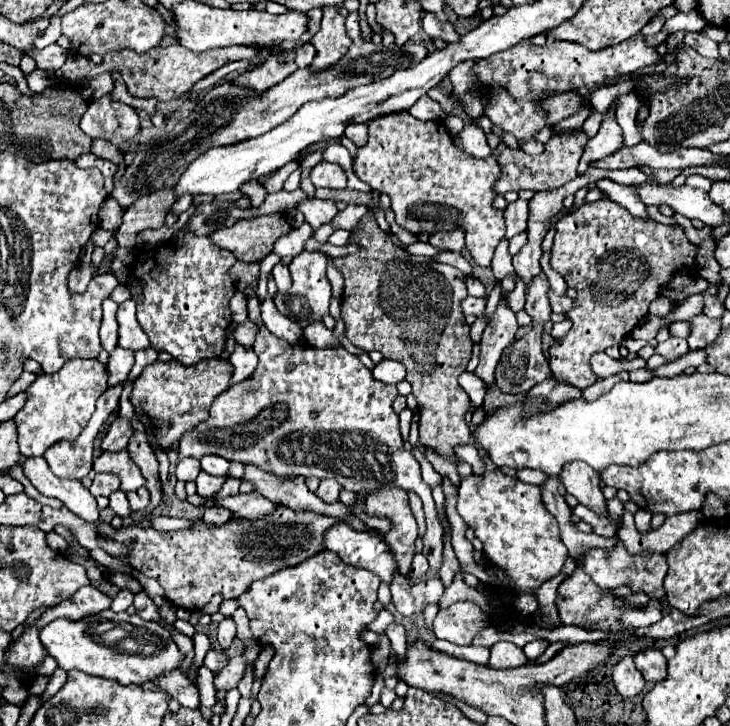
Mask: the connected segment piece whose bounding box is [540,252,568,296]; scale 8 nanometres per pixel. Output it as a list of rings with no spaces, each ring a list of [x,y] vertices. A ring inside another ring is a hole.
[[[542,254],[542,258],[540,258],[540,266],[542,266],[542,272],[546,274],[546,278],[548,278],[548,282],[550,282],[550,286],[552,286],[552,290],[556,292],[556,294],[560,294],[560,296],[564,296],[564,292],[566,292],[566,282],[564,282],[564,278],[550,266],[550,254]]]

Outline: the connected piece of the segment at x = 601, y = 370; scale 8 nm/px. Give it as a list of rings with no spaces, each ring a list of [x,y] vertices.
[[[598,352],[592,356],[590,364],[592,364],[592,370],[598,378],[608,378],[608,376],[614,376],[620,372],[632,372],[632,370],[644,368],[646,362],[640,356],[636,356],[632,360],[612,360],[604,352]]]

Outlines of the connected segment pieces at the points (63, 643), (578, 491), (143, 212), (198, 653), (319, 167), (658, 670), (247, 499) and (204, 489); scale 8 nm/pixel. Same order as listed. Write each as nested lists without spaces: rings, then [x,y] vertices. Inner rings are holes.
[[[96,612],[94,616],[84,616],[82,620],[52,620],[46,628],[40,632],[42,646],[46,648],[48,656],[52,656],[58,662],[58,668],[70,672],[80,670],[90,676],[100,676],[108,680],[118,680],[120,684],[142,684],[144,680],[154,680],[156,676],[174,670],[182,662],[182,652],[170,638],[170,632],[164,630],[156,622],[142,622],[140,616],[130,616],[128,612]]]
[[[570,462],[562,466],[560,482],[564,484],[566,492],[572,494],[580,504],[588,506],[590,510],[608,516],[606,512],[606,498],[600,490],[600,476],[584,462]]]
[[[166,186],[148,198],[138,198],[134,206],[124,212],[122,226],[116,234],[116,240],[124,248],[136,245],[138,233],[146,228],[158,229],[164,225],[166,210],[176,202],[172,186]]]
[[[196,633],[193,636],[194,642],[194,662],[192,663],[192,668],[185,674],[187,678],[192,678],[195,672],[203,665],[203,660],[207,651],[210,649],[209,637],[204,633]]]
[[[320,162],[312,168],[310,180],[316,188],[334,188],[344,190],[346,188],[346,172],[338,164]]]
[[[642,650],[634,656],[634,662],[636,662],[636,668],[640,670],[640,674],[644,676],[644,680],[660,682],[666,678],[668,660],[664,658],[664,654],[660,650]]]
[[[258,492],[236,494],[236,496],[226,496],[226,498],[214,498],[214,500],[206,500],[202,506],[204,508],[208,508],[208,506],[224,506],[224,508],[232,510],[234,516],[240,516],[240,518],[258,518],[258,516],[264,516],[264,514],[278,508],[276,504],[272,504],[270,500],[266,500]]]
[[[200,472],[198,478],[196,478],[196,492],[202,496],[202,498],[212,498],[218,494],[218,490],[222,488],[226,478],[222,476],[210,476],[206,472]]]

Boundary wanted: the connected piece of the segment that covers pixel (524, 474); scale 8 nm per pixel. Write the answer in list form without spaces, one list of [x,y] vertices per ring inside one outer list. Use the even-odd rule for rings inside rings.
[[[522,468],[516,472],[516,478],[524,480],[524,482],[530,482],[530,484],[542,484],[548,476],[542,474],[540,470],[532,470],[532,468]]]

